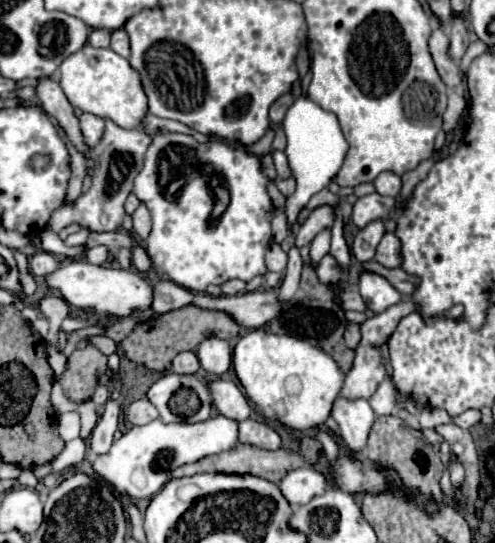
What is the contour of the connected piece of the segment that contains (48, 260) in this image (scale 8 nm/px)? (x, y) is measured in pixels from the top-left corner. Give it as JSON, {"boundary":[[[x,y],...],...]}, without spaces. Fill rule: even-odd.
{"boundary":[[[37,251],[31,259],[29,259],[29,273],[33,277],[47,277],[49,273],[53,273],[59,267],[59,263],[55,261],[55,257],[51,253],[45,251]]]}

